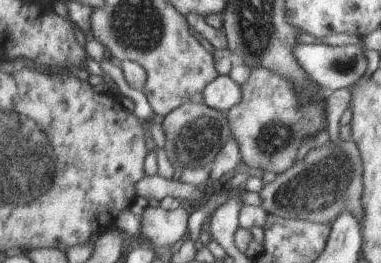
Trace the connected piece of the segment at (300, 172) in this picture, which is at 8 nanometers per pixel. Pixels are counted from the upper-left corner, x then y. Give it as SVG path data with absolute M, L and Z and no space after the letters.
M340 139L340 143L337 145L329 142L322 147L311 149L303 160L297 160L288 171L277 175L277 179L273 183L266 184L259 193L263 201L261 206L265 211L268 211L268 215L275 214L281 218L301 218L311 222L329 222L331 225L344 210L348 210L363 225L365 209L360 201L362 197L362 174L362 158L353 141Z

